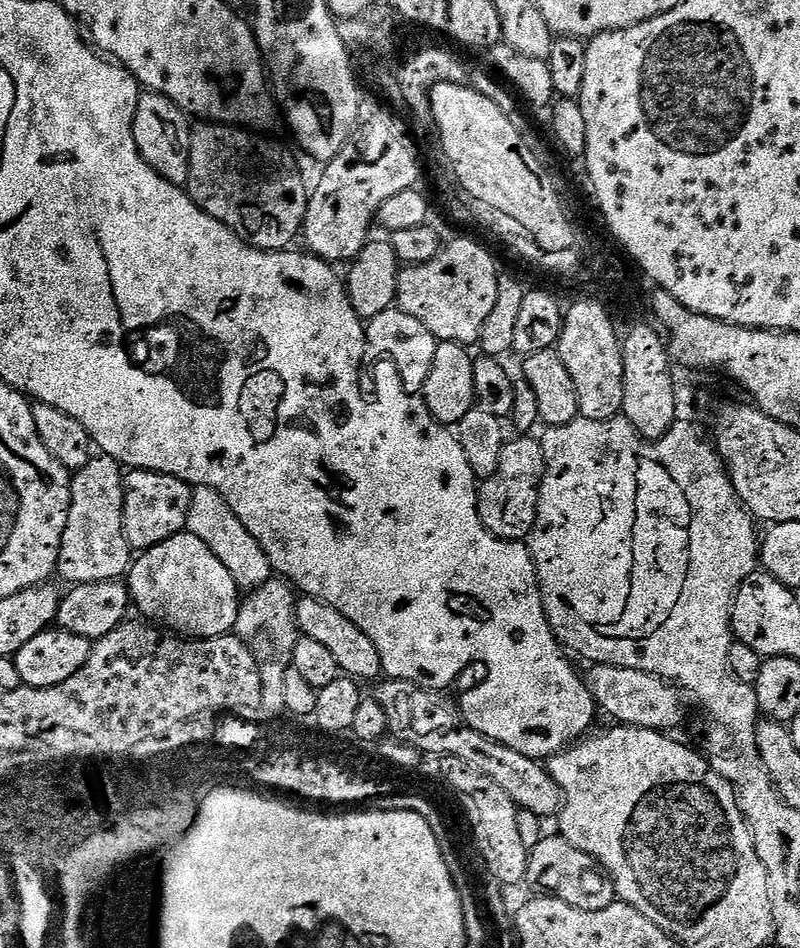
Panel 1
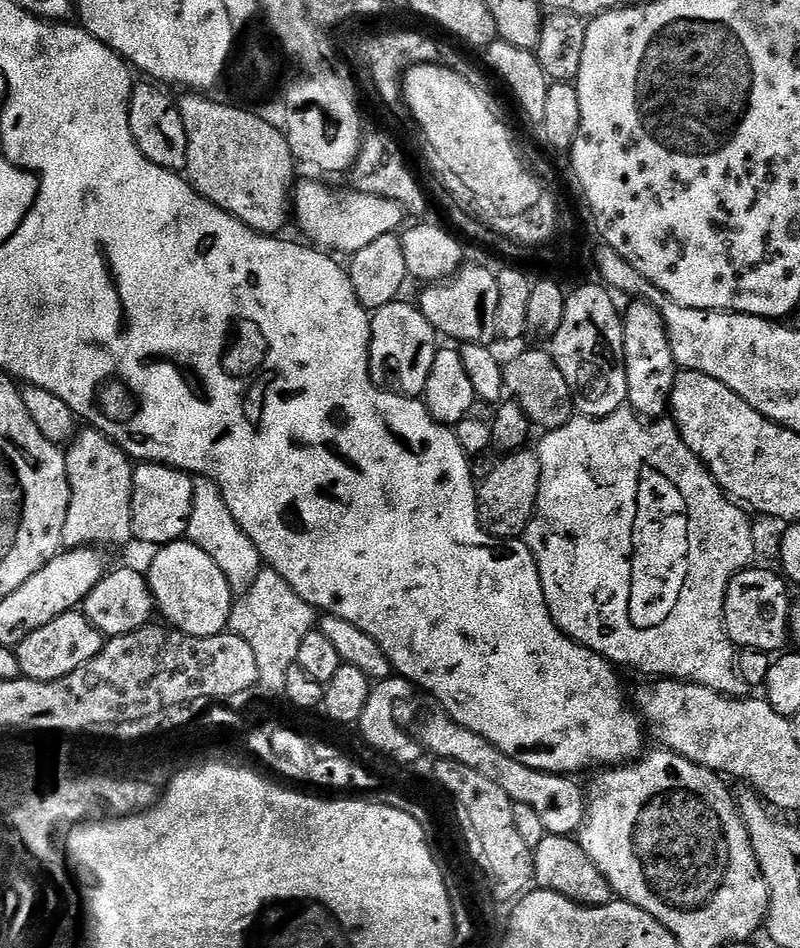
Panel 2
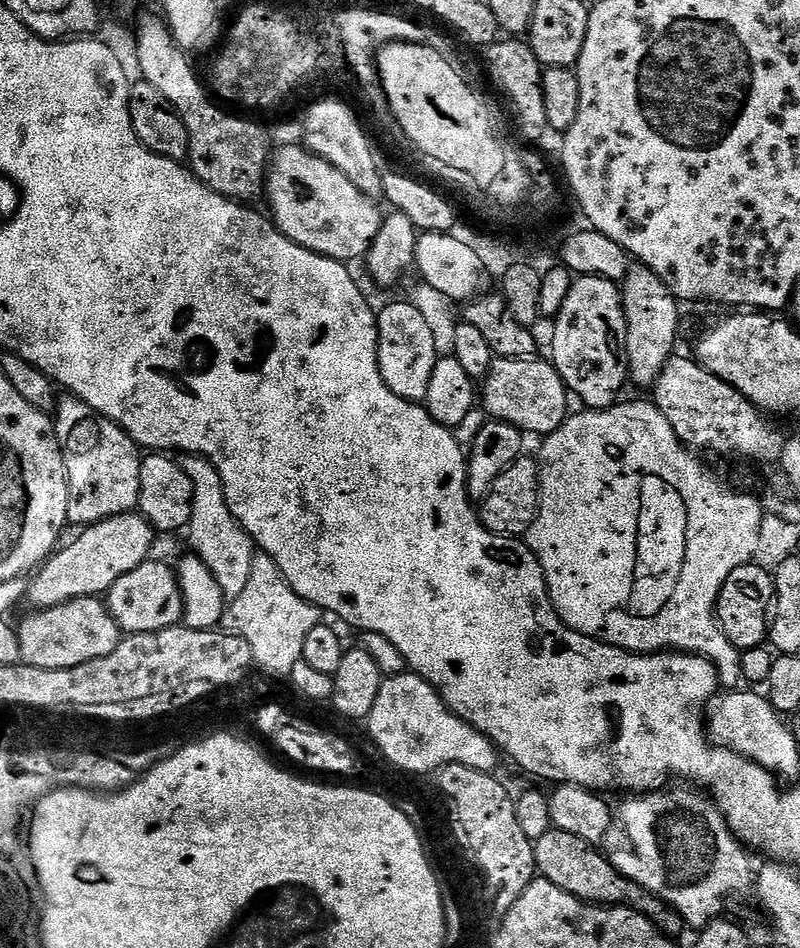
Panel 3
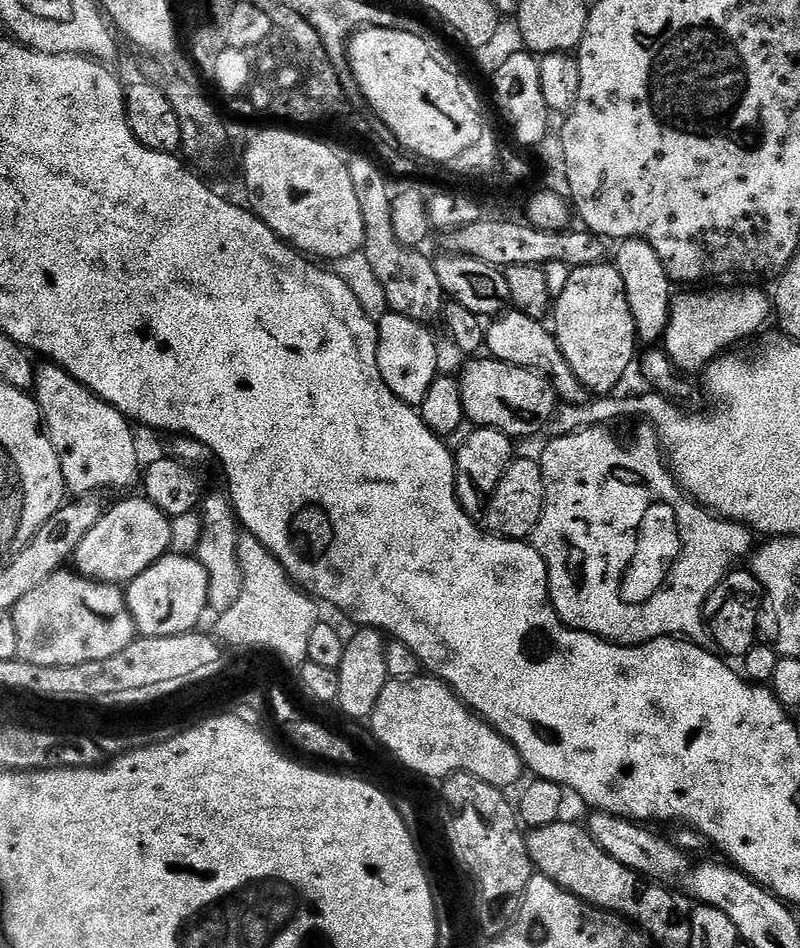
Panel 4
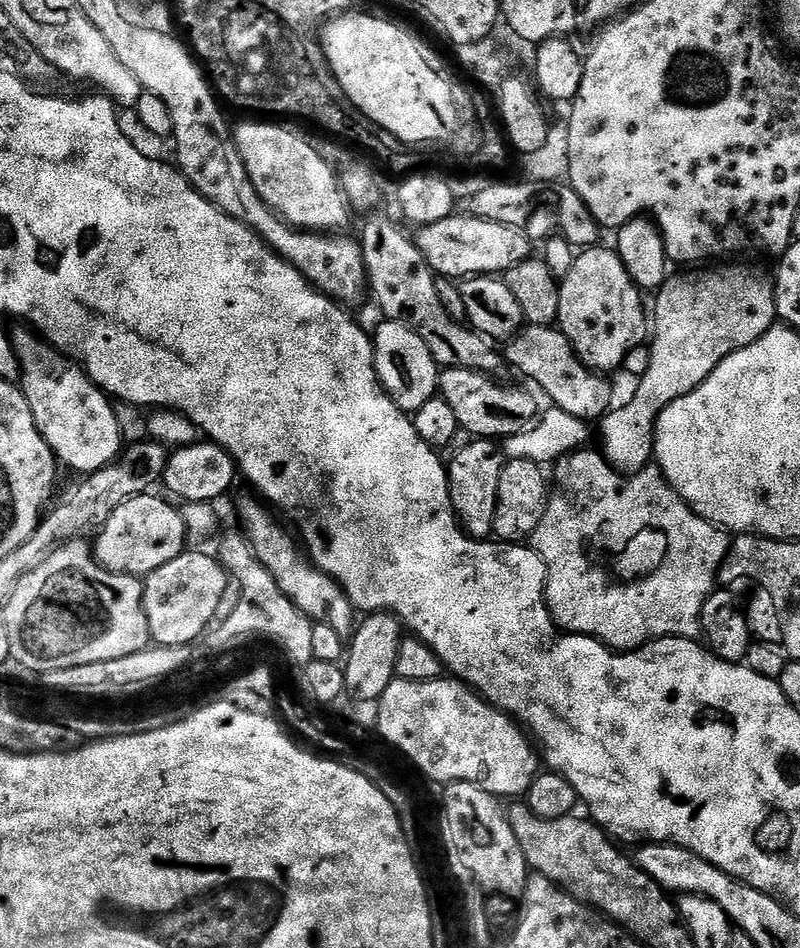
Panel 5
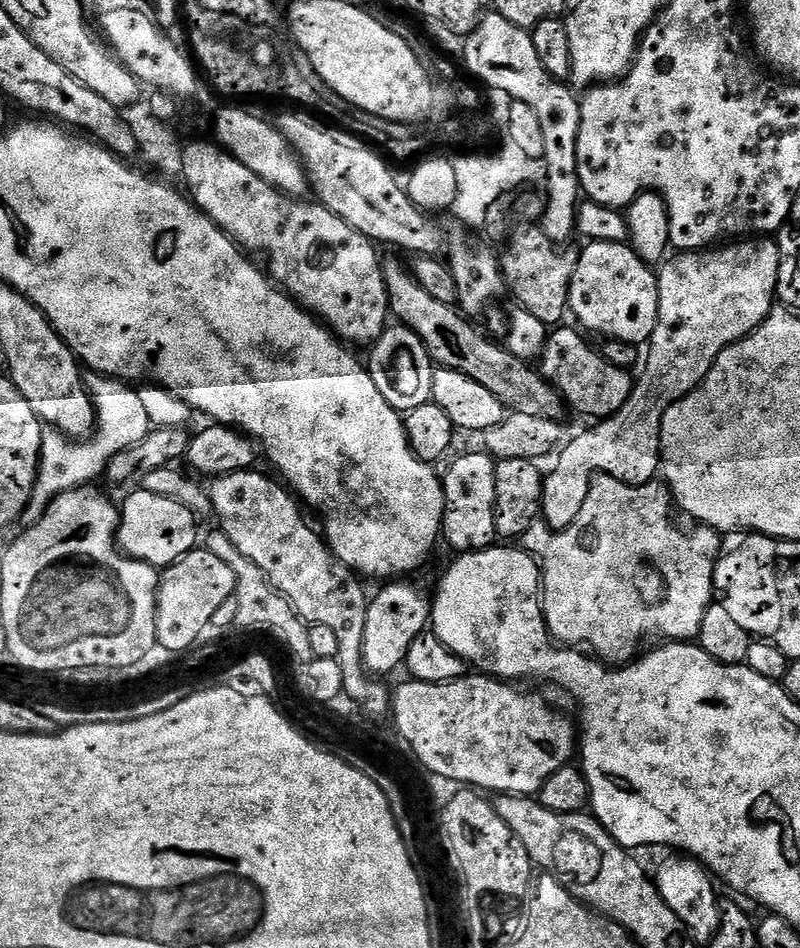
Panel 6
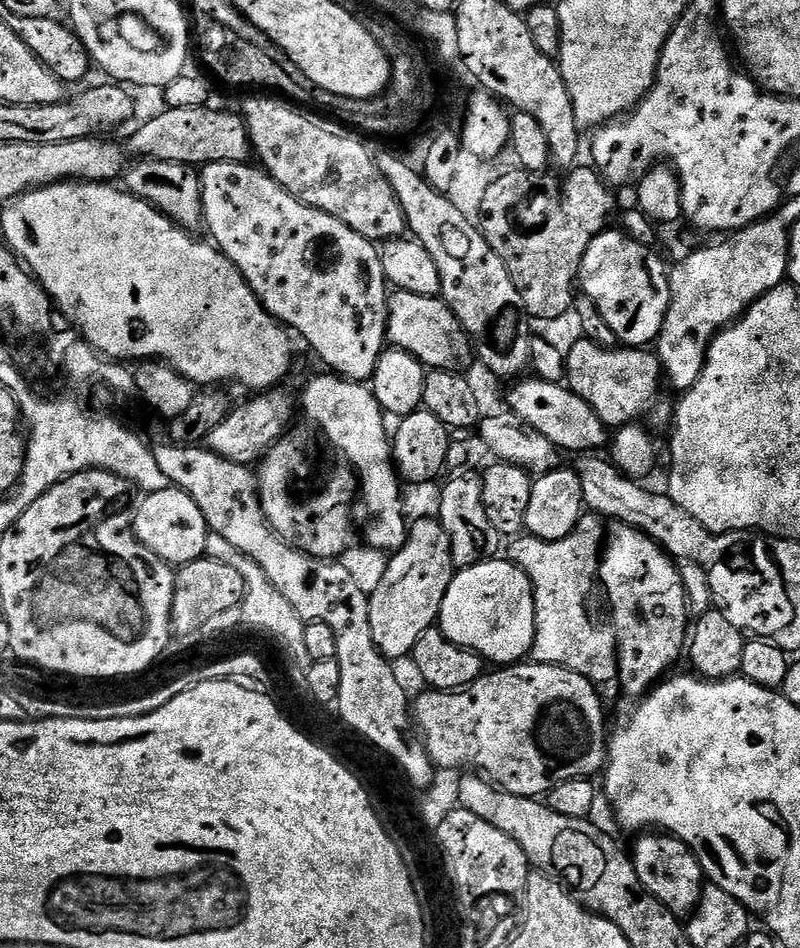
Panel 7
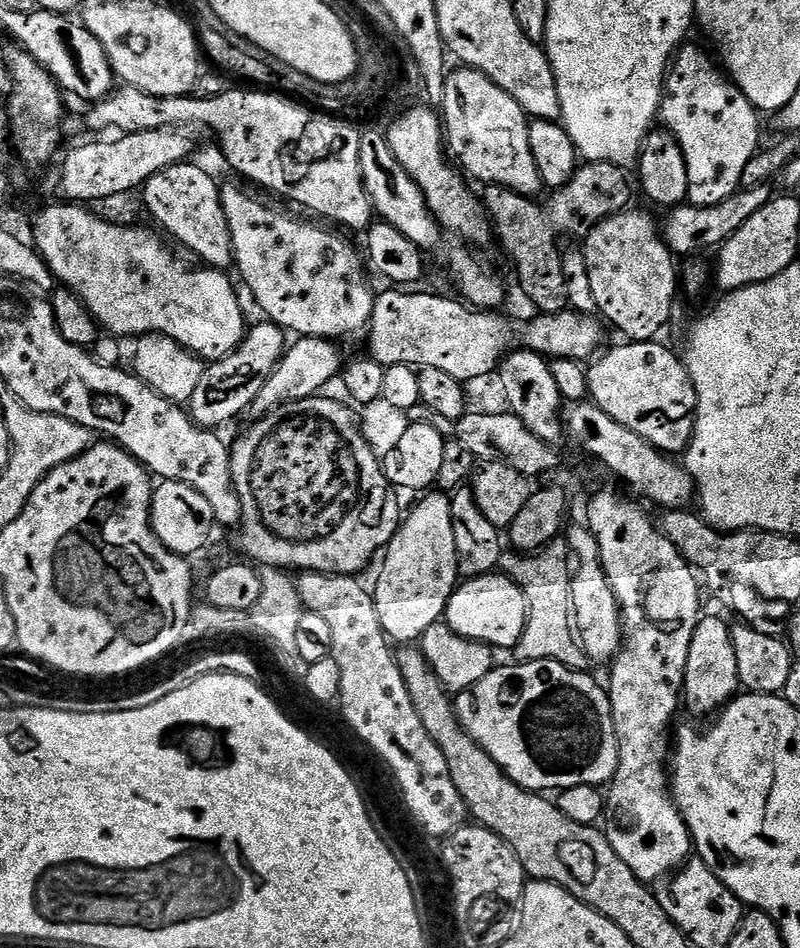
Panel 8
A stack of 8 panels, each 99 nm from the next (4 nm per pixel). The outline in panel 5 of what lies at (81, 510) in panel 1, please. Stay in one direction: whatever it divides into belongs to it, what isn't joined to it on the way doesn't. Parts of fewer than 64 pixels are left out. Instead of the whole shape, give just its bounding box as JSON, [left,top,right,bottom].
[10,326,122,474]

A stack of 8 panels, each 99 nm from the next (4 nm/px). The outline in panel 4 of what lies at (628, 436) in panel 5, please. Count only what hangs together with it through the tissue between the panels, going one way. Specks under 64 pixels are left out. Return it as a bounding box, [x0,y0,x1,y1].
[662,286,774,373]

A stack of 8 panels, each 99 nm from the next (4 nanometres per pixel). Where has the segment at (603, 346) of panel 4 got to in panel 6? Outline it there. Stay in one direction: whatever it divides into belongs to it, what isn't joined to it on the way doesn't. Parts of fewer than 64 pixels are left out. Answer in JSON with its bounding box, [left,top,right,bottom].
[568,241,660,346]

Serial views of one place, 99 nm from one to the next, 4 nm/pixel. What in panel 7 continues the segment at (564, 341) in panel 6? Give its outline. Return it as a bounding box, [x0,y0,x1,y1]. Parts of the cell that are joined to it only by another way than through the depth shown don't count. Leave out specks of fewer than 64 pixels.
[566,338,673,430]

